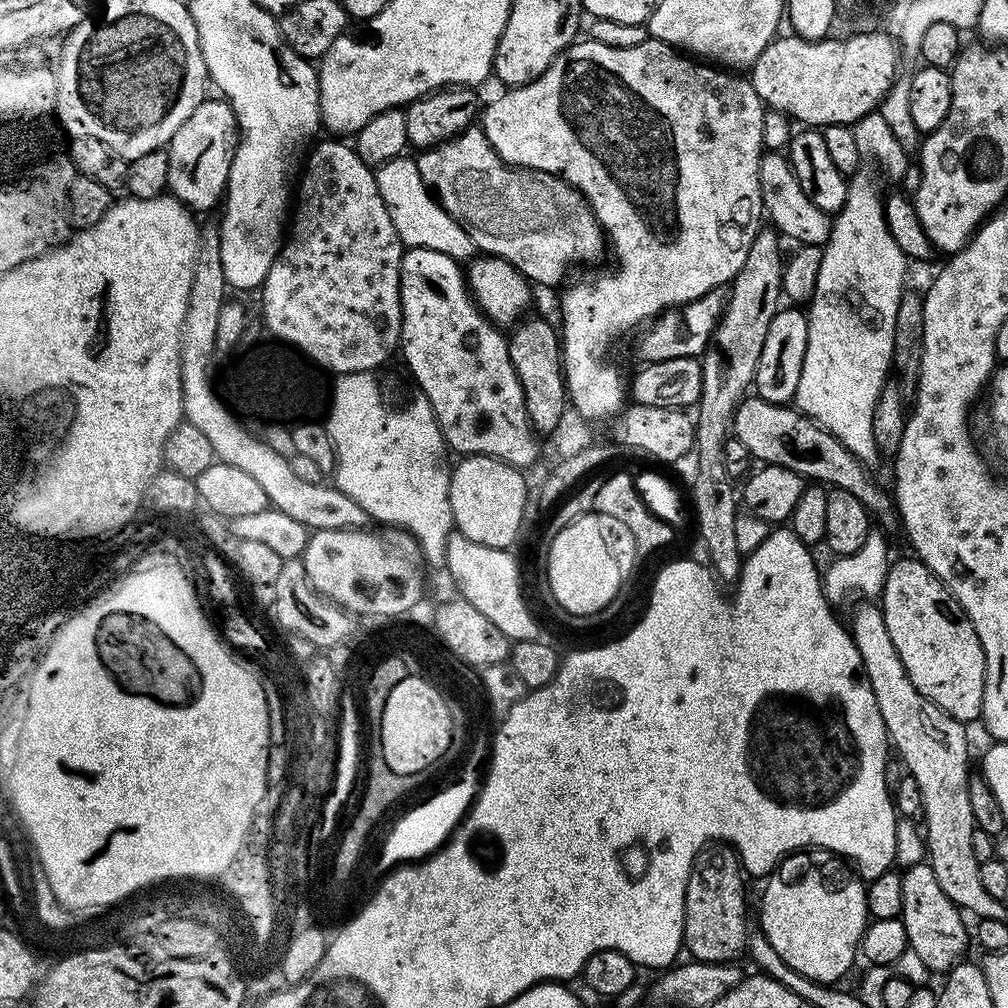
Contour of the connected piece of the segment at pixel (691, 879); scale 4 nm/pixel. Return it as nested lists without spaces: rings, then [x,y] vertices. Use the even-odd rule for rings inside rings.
[[[713,842],[694,858],[686,882],[684,943],[687,955],[711,964],[727,964],[748,946],[748,892],[740,873],[742,861],[730,844]]]

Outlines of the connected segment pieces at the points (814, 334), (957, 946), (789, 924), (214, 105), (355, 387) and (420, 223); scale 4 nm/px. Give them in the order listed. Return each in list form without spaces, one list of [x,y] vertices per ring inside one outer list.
[[[872,112],[851,119],[846,125],[846,132],[852,135],[852,140],[860,151],[860,177],[838,205],[839,231],[822,272],[822,283],[811,305],[810,339],[802,366],[799,367],[799,379],[791,392],[786,411],[796,420],[811,425],[816,432],[823,434],[842,456],[844,454],[864,475],[876,480],[886,472],[886,448],[877,433],[874,406],[884,365],[888,363],[893,351],[895,315],[898,314],[902,291],[900,279],[904,276],[904,264],[906,265],[904,251],[898,242],[891,202],[896,186],[904,176],[906,164],[900,159],[894,142],[890,142],[886,130]]]
[[[916,862],[905,867],[902,872],[902,910],[900,916],[908,935],[908,948],[929,968],[932,972],[947,973],[949,968],[953,968],[965,959],[964,951],[968,948],[968,936],[970,940],[970,928],[964,925],[965,913],[958,908],[954,901],[946,896],[942,890],[941,883],[938,882],[937,875],[928,862]]]
[[[797,850],[780,860],[760,896],[759,931],[778,950],[778,958],[798,974],[835,985],[852,968],[861,951],[861,940],[870,923],[865,881],[841,857],[827,850]]]
[[[224,98],[217,99],[197,99],[190,114],[176,125],[166,145],[170,166],[169,189],[180,199],[196,206],[211,204],[225,191],[240,142],[240,128],[231,106]]]
[[[372,374],[350,376],[339,385],[334,435],[340,467],[338,484],[344,487],[343,499],[351,511],[353,508],[354,511],[365,512],[368,516],[393,516],[394,519],[401,520],[396,522],[407,526],[419,537],[429,557],[432,555],[440,562],[447,561],[454,538],[452,519],[448,517],[446,506],[446,482],[450,467],[449,446],[442,438],[423,400],[413,399],[413,404],[406,405],[403,412],[402,409],[396,408],[391,394],[382,385],[376,384],[376,378]]]
[[[395,157],[381,165],[377,171],[379,172],[374,176],[374,186],[385,204],[397,237],[407,247],[426,248],[437,254],[453,255],[456,246],[450,239],[450,230],[453,231],[455,222],[439,207],[425,188],[415,161],[409,157]]]

